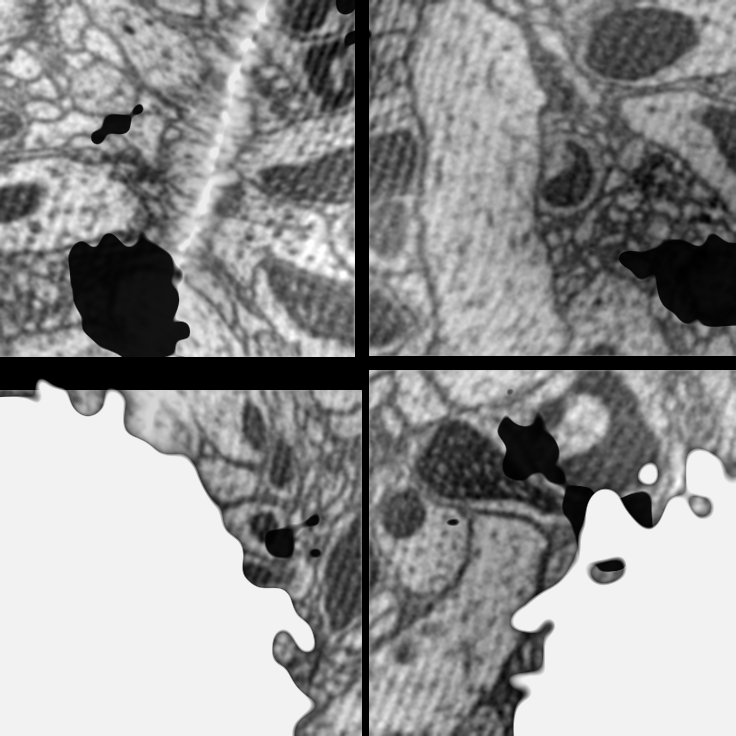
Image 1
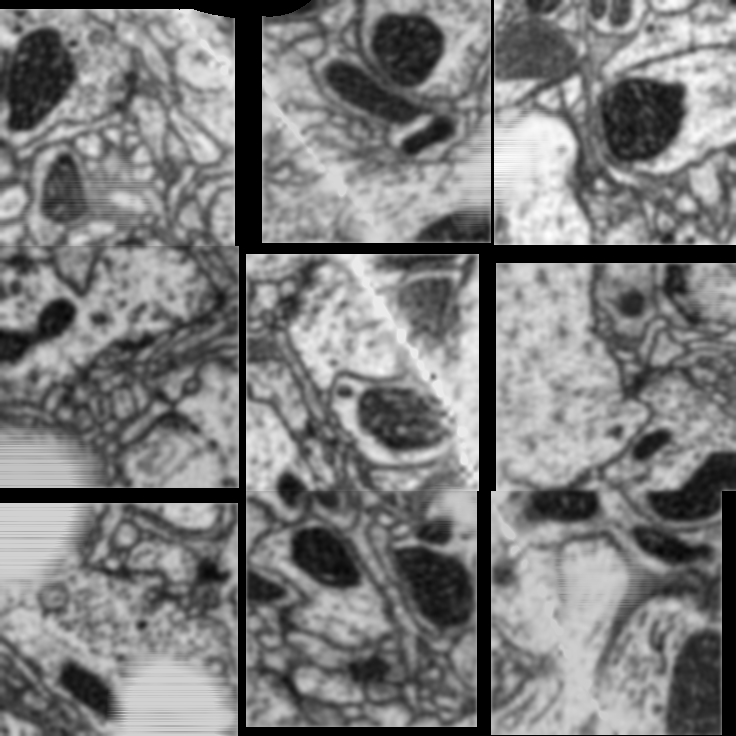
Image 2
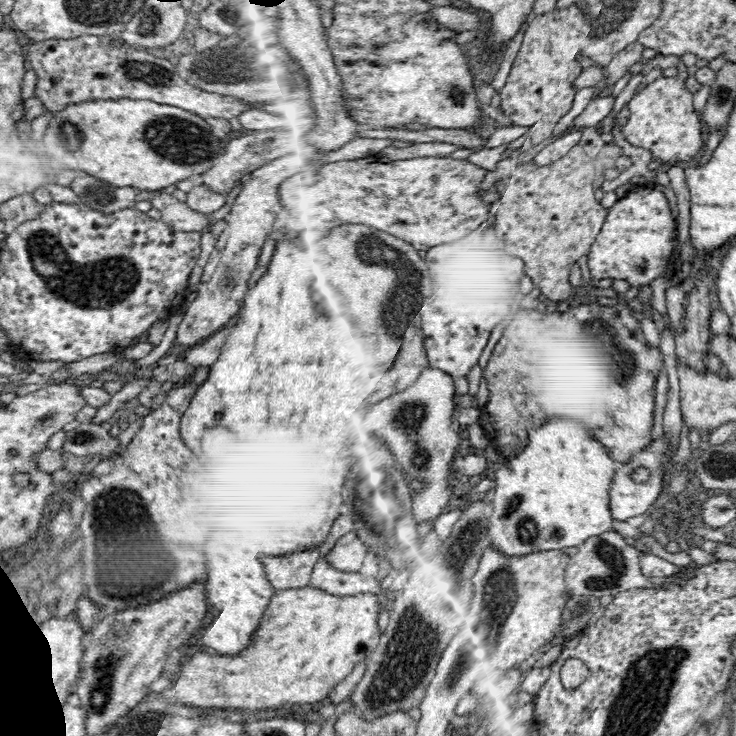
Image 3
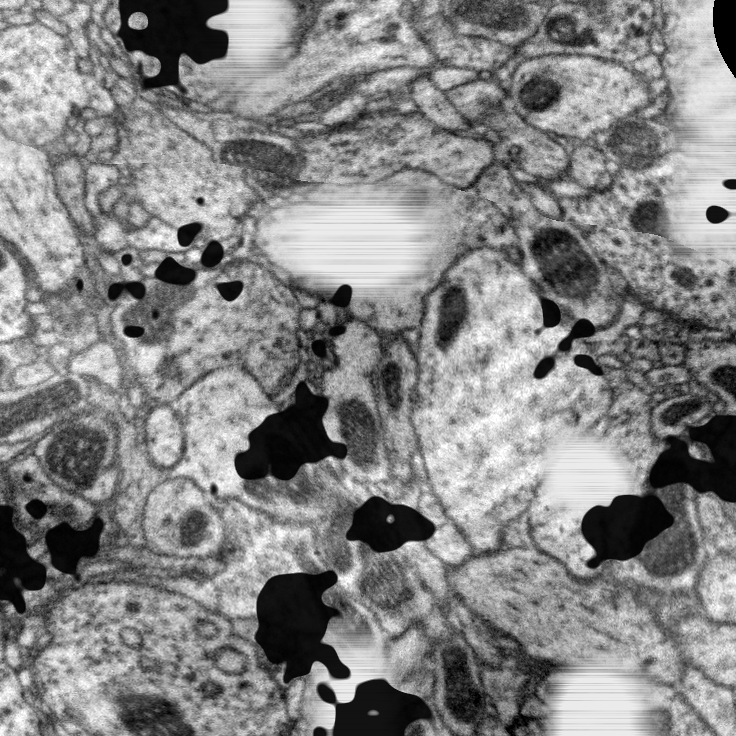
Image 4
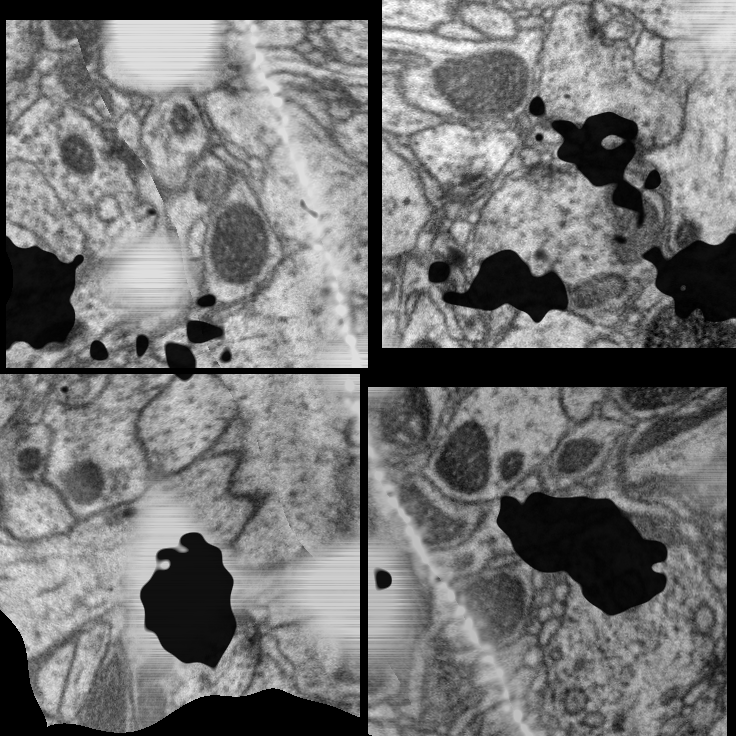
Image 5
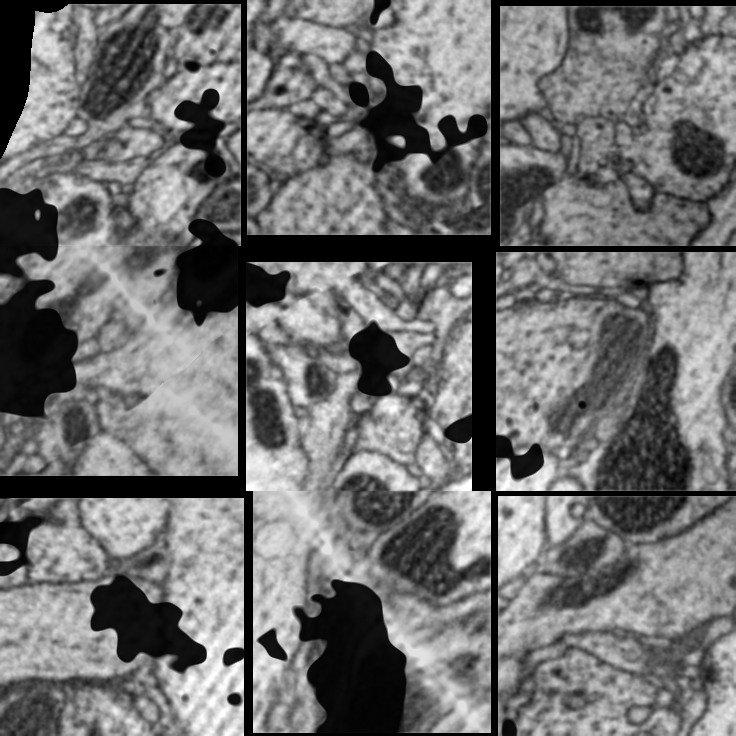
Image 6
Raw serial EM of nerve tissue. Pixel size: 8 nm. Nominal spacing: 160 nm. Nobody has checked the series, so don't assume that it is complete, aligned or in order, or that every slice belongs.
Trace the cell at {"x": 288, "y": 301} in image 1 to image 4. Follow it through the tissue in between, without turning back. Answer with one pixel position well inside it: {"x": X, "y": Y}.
{"x": 350, "y": 424}

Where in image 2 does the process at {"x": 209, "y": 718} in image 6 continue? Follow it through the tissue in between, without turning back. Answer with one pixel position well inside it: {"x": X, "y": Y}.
{"x": 551, "y": 412}

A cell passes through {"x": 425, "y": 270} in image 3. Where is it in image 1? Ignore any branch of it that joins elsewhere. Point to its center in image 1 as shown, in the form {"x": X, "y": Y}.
{"x": 385, "y": 228}

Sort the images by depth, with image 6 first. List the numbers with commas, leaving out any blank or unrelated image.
6, 5, 4, 3, 2, 1

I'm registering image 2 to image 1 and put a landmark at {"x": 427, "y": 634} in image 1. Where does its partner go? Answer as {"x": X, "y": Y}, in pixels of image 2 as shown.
{"x": 525, "y": 686}

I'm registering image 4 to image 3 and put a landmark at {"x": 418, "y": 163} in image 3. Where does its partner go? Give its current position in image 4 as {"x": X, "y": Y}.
{"x": 333, "y": 121}

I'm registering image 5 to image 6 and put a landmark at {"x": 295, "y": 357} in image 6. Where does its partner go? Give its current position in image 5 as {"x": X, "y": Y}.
{"x": 356, "y": 300}

